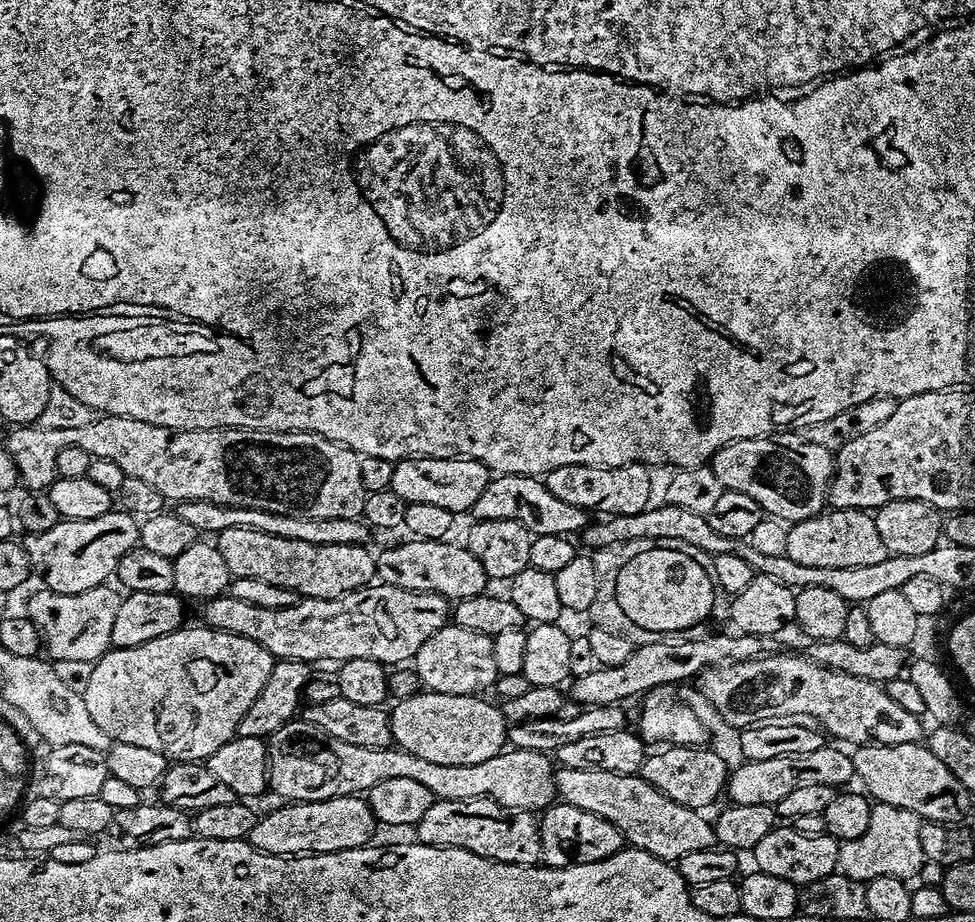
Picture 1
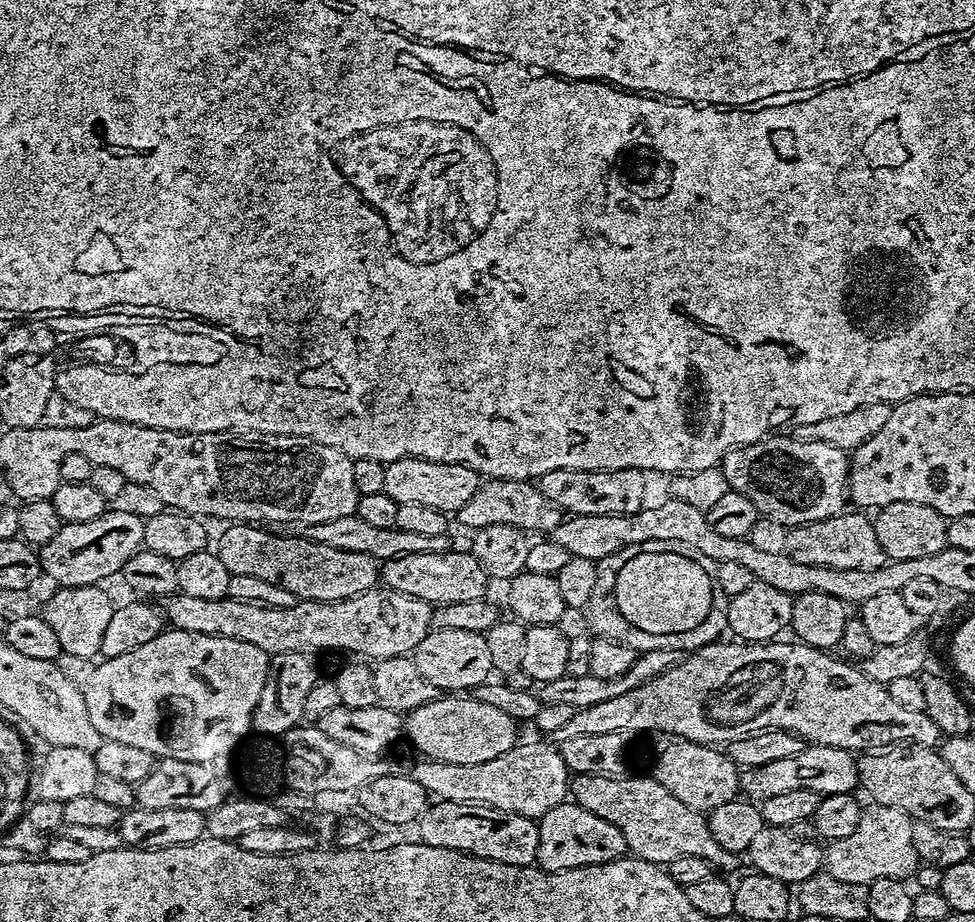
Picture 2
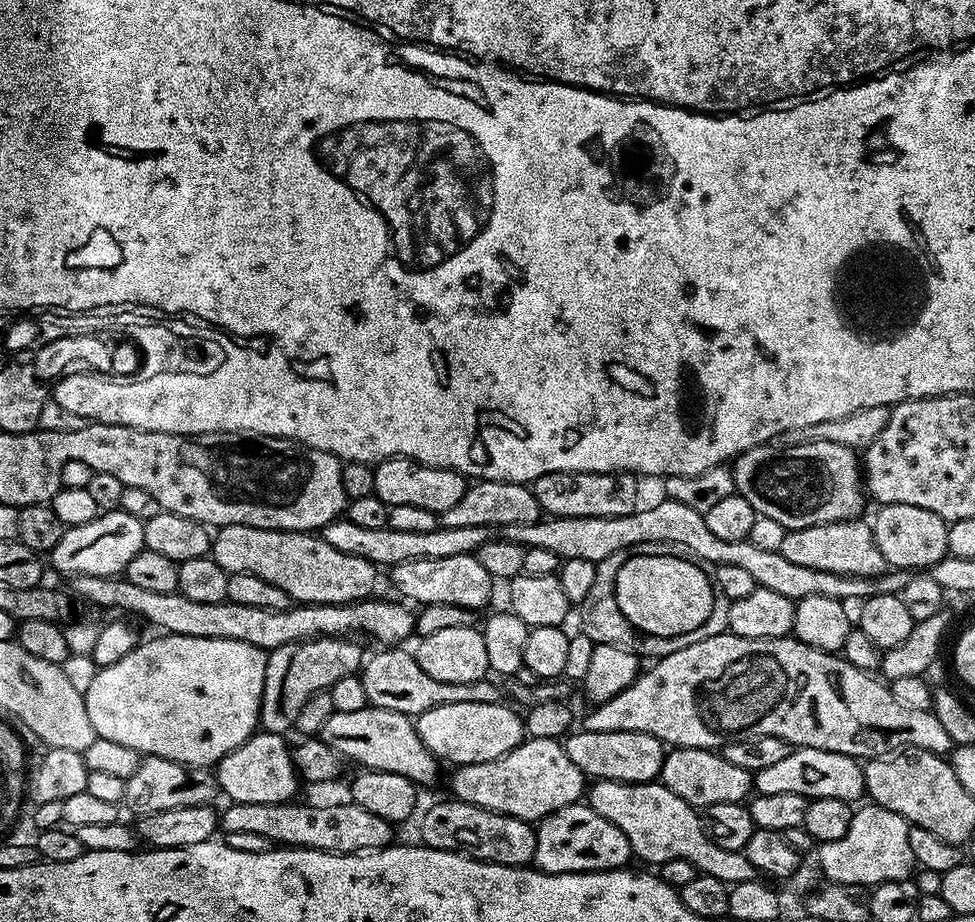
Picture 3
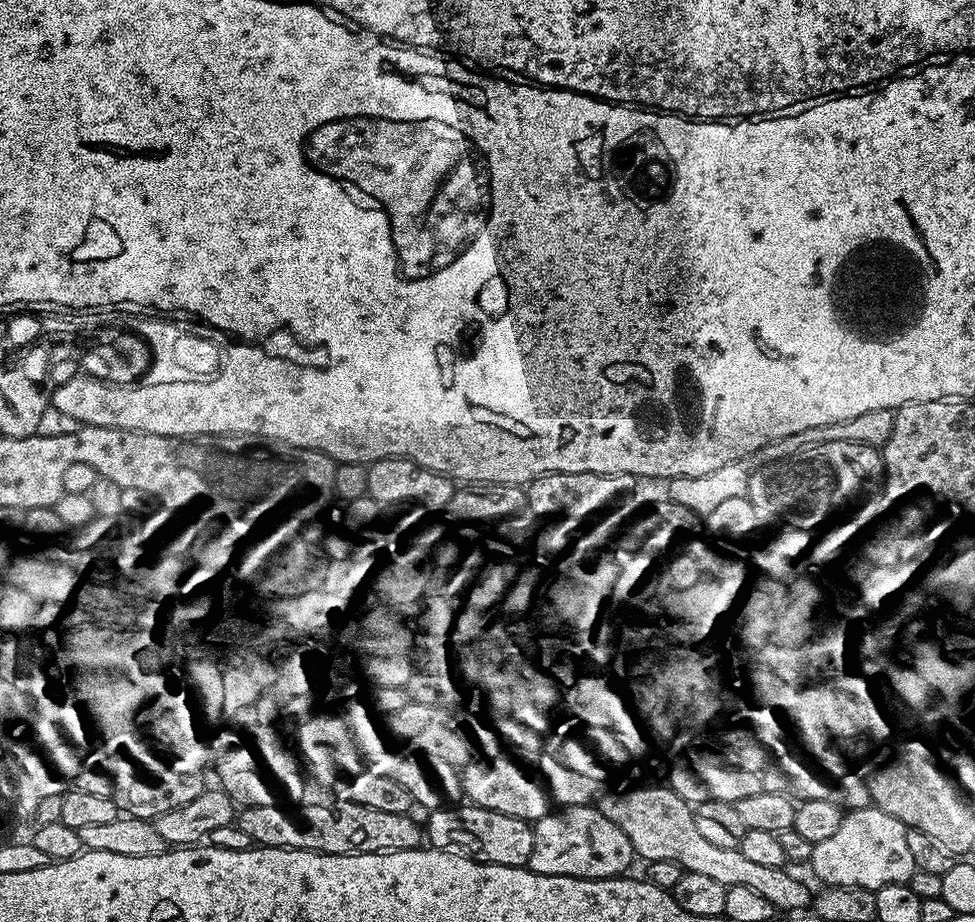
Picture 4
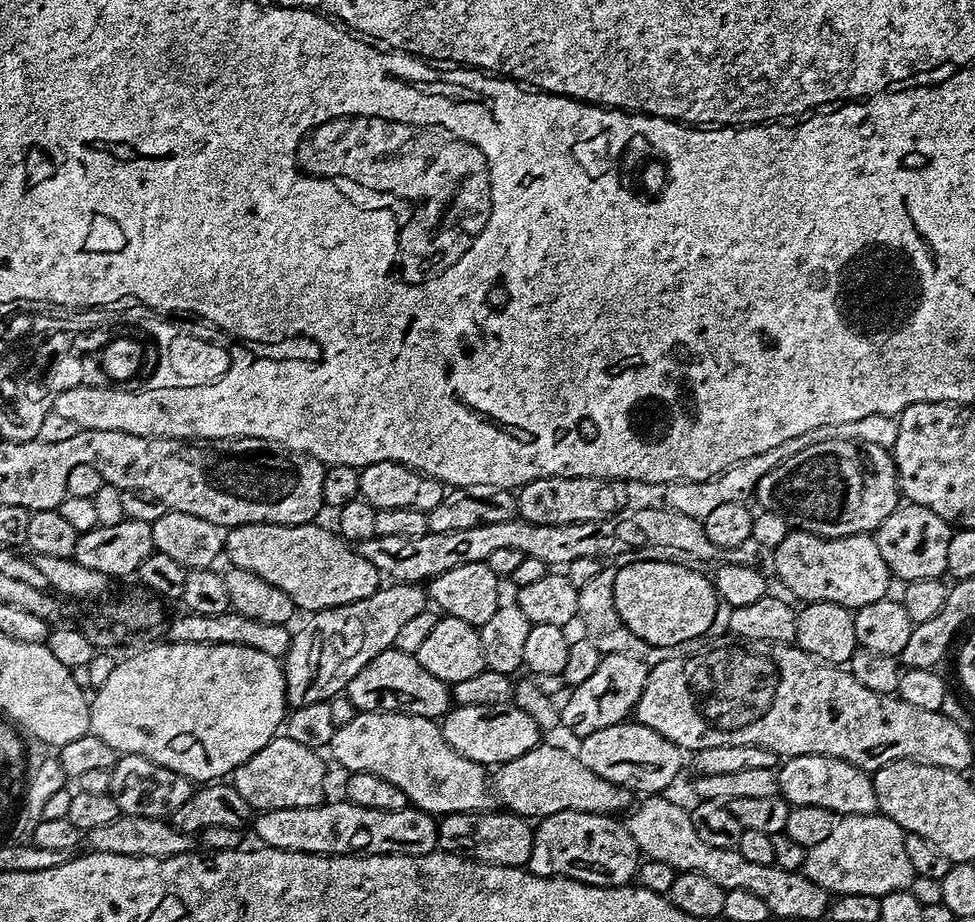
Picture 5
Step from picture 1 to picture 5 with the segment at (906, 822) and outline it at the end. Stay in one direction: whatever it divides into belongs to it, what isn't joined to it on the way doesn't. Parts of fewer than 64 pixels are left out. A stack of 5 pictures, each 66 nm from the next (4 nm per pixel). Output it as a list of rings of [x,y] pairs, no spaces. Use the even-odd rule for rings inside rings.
[[[845,816],[818,846],[808,849],[802,869],[804,876],[830,894],[882,897],[894,890],[911,889],[914,875],[906,854],[905,832],[890,818]]]

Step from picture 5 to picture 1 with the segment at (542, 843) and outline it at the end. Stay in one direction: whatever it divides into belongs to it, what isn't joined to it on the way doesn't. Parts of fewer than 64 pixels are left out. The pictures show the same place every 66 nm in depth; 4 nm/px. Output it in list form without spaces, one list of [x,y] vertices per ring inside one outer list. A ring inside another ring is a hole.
[[[563,802],[553,803],[544,809],[539,817],[540,841],[542,850],[540,859],[549,868],[565,868],[586,862],[602,862],[602,858],[610,858],[626,847],[624,835],[606,818],[598,818],[598,814],[590,814],[590,810],[582,810],[578,806],[570,806]]]

